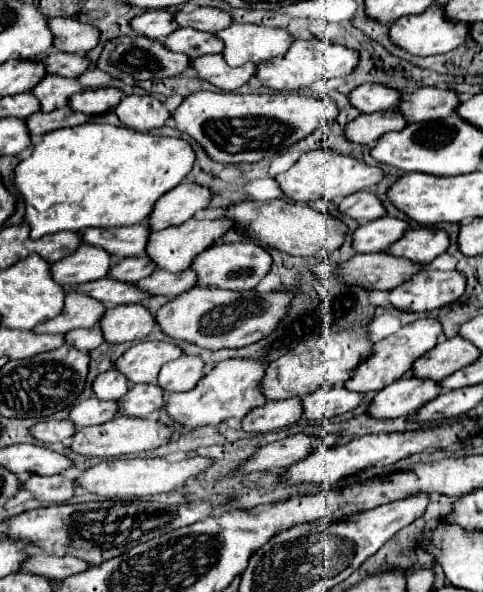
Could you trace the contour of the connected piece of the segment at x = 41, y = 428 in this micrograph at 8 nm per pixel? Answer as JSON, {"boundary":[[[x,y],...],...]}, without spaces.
{"boundary":[[[68,420],[38,422],[30,428],[30,436],[36,440],[44,440],[44,444],[52,444],[52,442],[66,444],[68,438],[72,438],[72,432],[74,432],[74,428]]]}

